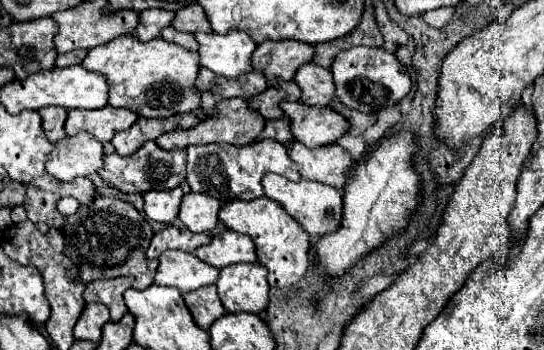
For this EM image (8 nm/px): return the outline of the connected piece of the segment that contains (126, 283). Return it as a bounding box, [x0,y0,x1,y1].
[84,276,132,320]

